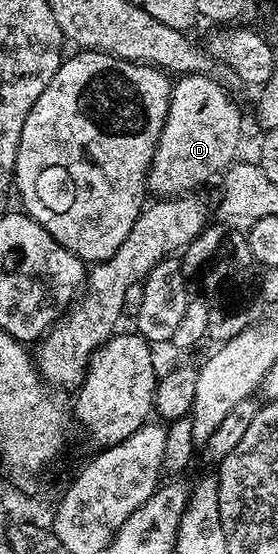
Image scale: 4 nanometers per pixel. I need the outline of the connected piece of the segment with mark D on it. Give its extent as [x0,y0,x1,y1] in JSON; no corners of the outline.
[149,74,241,199]

